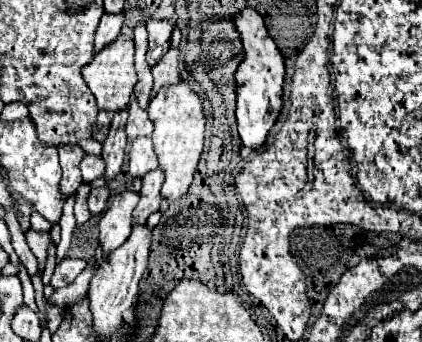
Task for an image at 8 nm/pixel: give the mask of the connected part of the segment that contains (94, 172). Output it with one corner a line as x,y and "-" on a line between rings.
84,156
84,160
80,162
80,170
82,170
82,180
92,182
104,176
104,160
100,156

